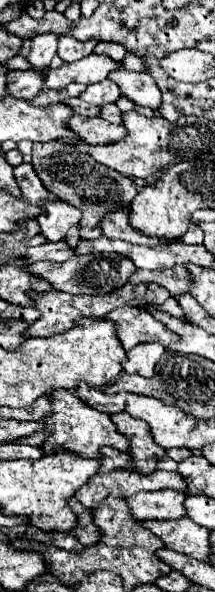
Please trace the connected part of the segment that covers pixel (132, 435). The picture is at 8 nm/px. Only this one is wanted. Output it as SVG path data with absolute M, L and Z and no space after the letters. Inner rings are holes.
M114 414L112 422L120 434L124 434L130 444L128 444L128 456L132 458L130 468L136 472L154 472L156 470L156 460L166 456L164 448L156 448L152 444L152 436L148 436L148 428L140 424L140 420L132 420L128 414Z

